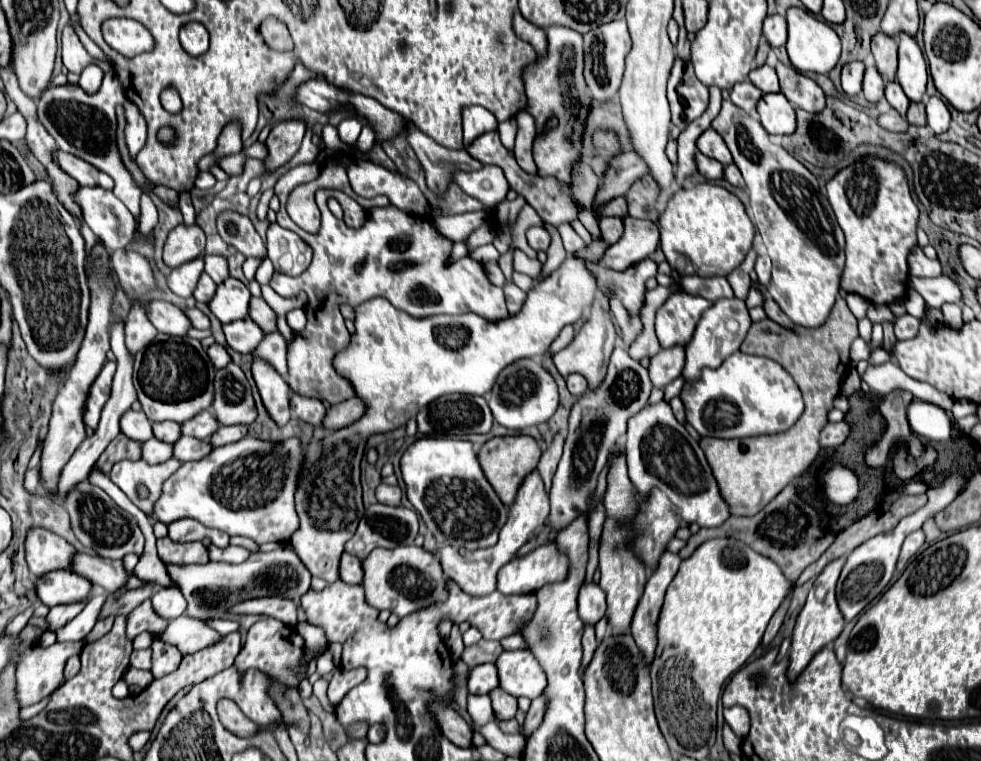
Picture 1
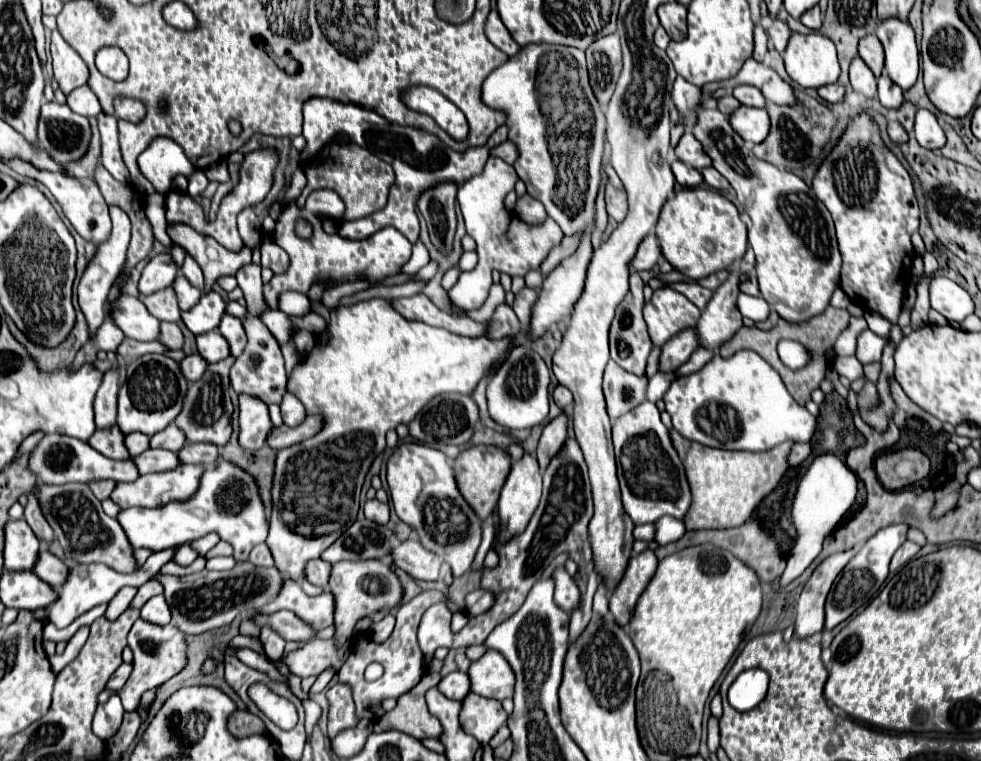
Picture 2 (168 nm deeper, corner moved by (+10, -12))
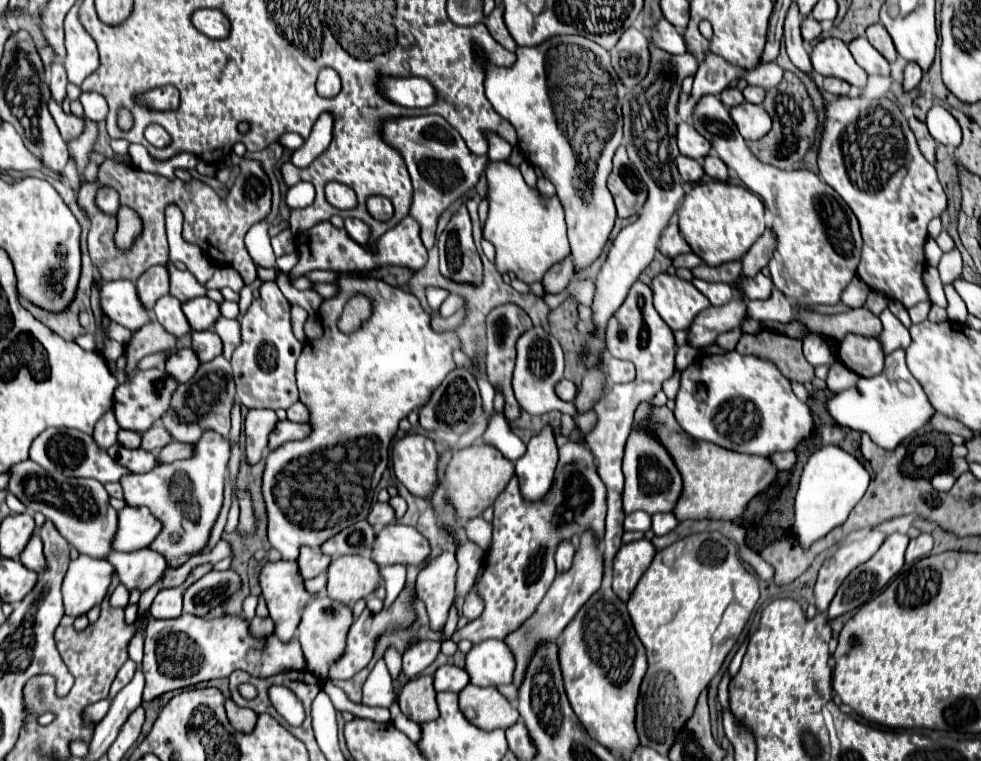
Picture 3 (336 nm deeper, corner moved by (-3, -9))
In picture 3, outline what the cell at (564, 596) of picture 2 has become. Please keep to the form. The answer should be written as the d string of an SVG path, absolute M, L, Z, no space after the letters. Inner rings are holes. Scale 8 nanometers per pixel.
M569 541L561 543L559 549L557 549L557 555L555 555L555 561L557 561L557 571L569 571L571 569L571 563L573 563L573 555L575 555L575 549Z

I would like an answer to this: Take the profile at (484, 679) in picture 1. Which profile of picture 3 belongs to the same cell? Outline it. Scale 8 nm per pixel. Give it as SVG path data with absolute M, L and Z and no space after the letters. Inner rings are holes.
M443 665L437 669L435 673L435 689L437 691L451 691L451 693L459 693L463 691L463 687L467 687L471 683L469 675L465 669L459 669L455 665Z

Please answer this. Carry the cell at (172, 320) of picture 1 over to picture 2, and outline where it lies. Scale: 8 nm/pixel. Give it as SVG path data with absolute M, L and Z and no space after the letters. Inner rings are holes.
M120 294L110 310L112 322L124 332L124 336L134 340L156 340L160 322L156 318L150 318L146 306L128 294Z

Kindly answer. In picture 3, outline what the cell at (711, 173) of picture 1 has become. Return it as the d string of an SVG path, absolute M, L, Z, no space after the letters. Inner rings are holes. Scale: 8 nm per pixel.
M679 155L677 157L677 167L679 167L679 173L681 173L681 179L683 181L689 181L689 183L697 183L705 171L703 171L703 165L695 159L689 159L685 155Z

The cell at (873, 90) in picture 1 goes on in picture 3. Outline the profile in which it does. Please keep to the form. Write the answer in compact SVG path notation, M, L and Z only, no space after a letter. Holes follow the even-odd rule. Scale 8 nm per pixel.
M865 37L851 41L849 51L853 59L857 61L857 65L867 71L867 75L889 75L891 73L885 57Z

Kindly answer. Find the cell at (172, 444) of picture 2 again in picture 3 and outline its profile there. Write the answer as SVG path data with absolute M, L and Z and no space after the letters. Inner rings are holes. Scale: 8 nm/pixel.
M153 425L149 431L145 431L141 435L143 443L141 443L141 449L147 449L147 451L153 451L153 453L159 453L167 443L171 443L171 433L167 433L167 429L163 425Z

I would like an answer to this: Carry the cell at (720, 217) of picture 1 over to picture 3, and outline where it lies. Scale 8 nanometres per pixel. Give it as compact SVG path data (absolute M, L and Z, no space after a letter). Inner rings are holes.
M723 181L699 183L687 195L679 209L679 231L689 243L691 251L709 267L719 267L729 261L739 261L753 243L763 235L763 203L745 187Z

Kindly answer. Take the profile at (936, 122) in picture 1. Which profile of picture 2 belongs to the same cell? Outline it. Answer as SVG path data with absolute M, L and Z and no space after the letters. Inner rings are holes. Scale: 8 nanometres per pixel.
M920 108L916 112L916 126L914 126L914 132L916 132L916 140L920 146L928 148L928 150L938 150L946 144L946 136L944 136L944 130L940 128L936 116L924 108Z

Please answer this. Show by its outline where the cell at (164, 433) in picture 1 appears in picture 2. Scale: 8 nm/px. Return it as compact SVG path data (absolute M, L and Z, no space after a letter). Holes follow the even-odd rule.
M132 432L132 434L124 436L124 444L126 444L126 450L130 452L130 456L136 456L136 454L142 454L144 450L148 450L148 440L150 438L140 432Z

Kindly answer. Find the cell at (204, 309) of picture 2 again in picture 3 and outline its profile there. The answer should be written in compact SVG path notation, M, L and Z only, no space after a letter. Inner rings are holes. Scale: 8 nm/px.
M197 297L197 299L183 303L183 313L193 331L211 329L211 323L215 323L215 319L221 317L219 303L209 297Z

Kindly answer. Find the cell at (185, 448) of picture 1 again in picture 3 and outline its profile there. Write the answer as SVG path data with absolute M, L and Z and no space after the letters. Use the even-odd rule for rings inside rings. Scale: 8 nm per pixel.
M119 443L111 445L107 453L133 473L147 473L159 465L159 457L155 453L143 451L143 449L125 449L125 447L119 447Z

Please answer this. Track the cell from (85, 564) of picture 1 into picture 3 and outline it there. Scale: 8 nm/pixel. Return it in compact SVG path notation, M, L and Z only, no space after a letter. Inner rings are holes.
M33 535L31 541L27 543L25 551L21 553L21 563L35 573L43 573L43 567L47 567L47 561L43 559L43 543L39 535Z

